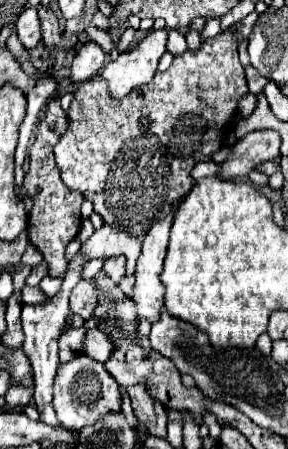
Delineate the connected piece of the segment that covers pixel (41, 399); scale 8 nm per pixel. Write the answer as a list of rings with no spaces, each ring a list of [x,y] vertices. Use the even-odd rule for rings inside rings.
[[[78,252],[68,264],[68,272],[66,272],[66,278],[64,278],[58,294],[54,298],[50,298],[46,304],[36,304],[36,306],[26,304],[22,308],[22,326],[24,326],[24,334],[26,334],[24,348],[26,348],[26,356],[30,356],[30,364],[34,368],[34,402],[40,412],[40,420],[50,426],[58,424],[56,412],[52,406],[52,382],[54,382],[56,368],[58,368],[58,338],[60,338],[62,330],[66,328],[66,318],[70,314],[68,296],[70,296],[72,288],[78,284],[78,280],[82,280],[82,268],[86,262],[88,260]]]

